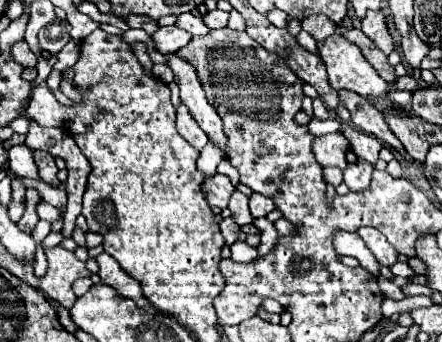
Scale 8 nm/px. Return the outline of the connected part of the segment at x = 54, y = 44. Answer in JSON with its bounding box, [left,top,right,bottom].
[39,20,71,54]

